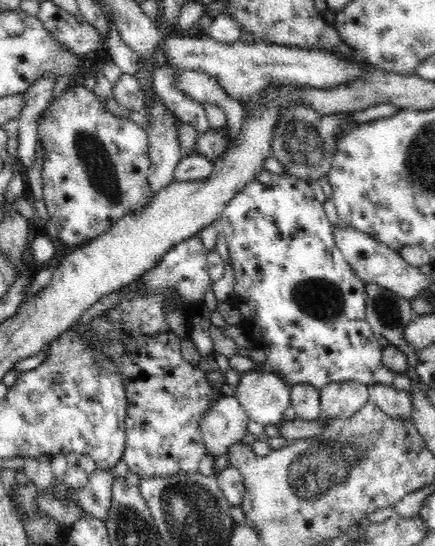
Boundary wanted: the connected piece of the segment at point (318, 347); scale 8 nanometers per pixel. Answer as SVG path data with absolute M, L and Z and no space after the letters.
M263 168L239 193L233 196L233 199L229 200L227 207L224 207L223 216L217 224L219 231L225 234L230 265L235 275L234 291L227 303L241 312L242 318L239 326L245 331L247 337L253 344L267 352L267 359L263 365L266 372L275 372L282 378L284 377L291 387L299 385L299 383L307 383L320 390L330 383L355 382L363 385L391 385L405 392L412 389L414 381L411 377L405 373L393 372L383 365L382 353L385 348L379 345L378 336L373 333L365 317L365 282L352 271L343 254L341 254L341 250L335 245L333 228L324 213L323 204L315 198L315 193L306 181L285 173L278 174L267 171Z

